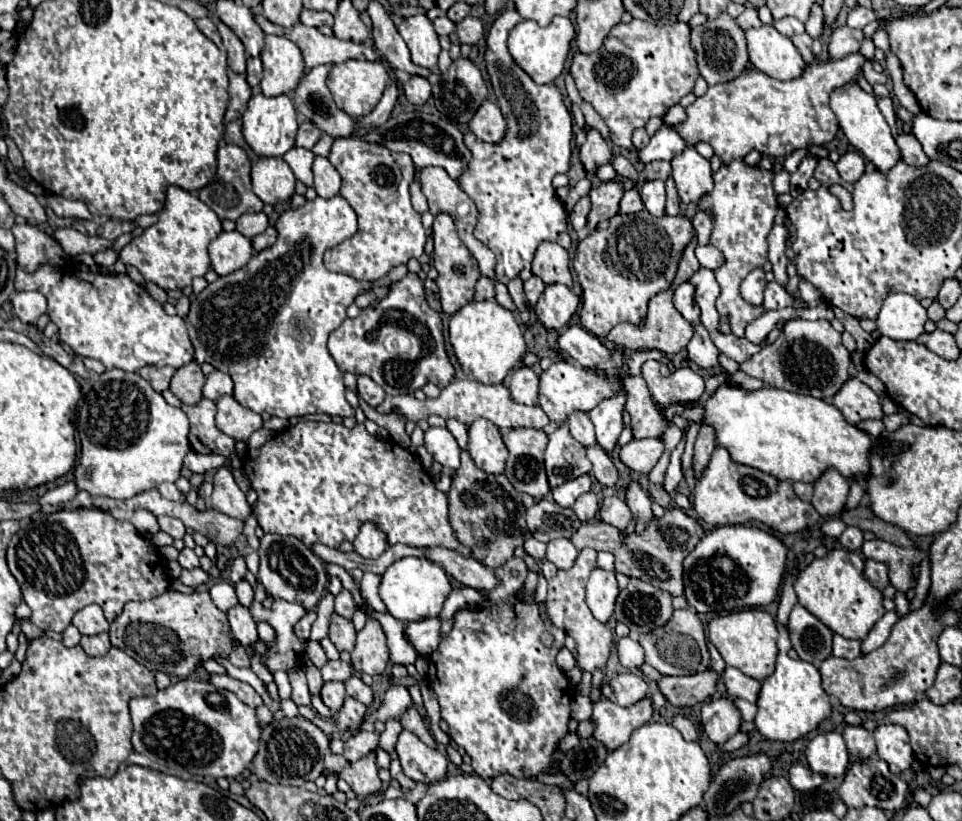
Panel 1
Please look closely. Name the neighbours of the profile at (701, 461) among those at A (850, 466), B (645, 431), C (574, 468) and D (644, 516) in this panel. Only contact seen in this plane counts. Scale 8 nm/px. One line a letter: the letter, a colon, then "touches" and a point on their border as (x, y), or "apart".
A: touches (713, 432)
B: apart
C: apart
D: apart

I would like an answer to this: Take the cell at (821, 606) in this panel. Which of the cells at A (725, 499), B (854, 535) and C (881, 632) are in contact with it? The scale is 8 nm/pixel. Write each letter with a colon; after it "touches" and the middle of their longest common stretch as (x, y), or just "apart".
A: apart
B: touches (849, 549)
C: touches (874, 625)

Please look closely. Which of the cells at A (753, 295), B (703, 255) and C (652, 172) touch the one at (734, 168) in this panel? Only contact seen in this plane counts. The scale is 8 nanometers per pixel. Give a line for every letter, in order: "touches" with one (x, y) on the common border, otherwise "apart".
A: touches (740, 285)
B: touches (720, 252)
C: apart

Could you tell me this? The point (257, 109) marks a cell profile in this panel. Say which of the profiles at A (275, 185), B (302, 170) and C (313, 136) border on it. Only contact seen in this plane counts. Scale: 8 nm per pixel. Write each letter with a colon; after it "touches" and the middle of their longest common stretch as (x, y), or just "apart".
A: touches (271, 156)
B: touches (287, 150)
C: touches (296, 132)

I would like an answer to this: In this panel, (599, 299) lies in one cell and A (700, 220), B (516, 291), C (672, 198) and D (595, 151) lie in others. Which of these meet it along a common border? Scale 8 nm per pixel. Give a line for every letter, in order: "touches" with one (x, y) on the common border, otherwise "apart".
A: touches (692, 228)
B: apart
C: touches (671, 215)
D: apart

